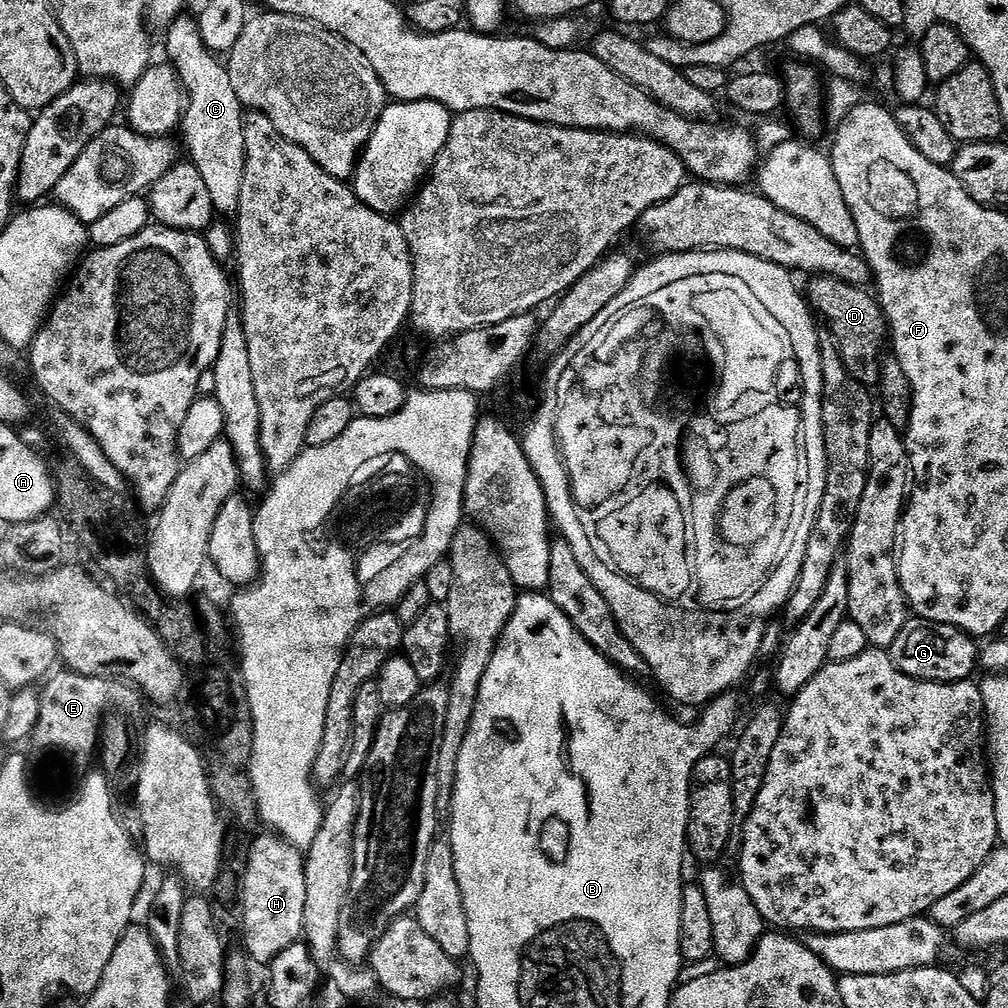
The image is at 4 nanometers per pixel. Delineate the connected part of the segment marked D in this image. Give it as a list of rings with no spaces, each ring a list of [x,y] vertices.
[[[818,276],[809,281],[808,288],[806,284],[806,299],[813,313],[823,323],[824,320],[828,323],[825,324],[827,331],[836,340],[836,349],[846,370],[861,384],[875,385],[880,378],[880,351],[886,348],[886,337],[889,335],[888,321],[884,319],[879,299],[863,287],[835,280],[833,276]]]

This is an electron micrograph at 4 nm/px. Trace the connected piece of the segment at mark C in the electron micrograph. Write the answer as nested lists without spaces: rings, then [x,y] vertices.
[[[191,15],[177,17],[166,29],[168,37],[164,48],[168,51],[167,63],[175,70],[184,90],[186,103],[184,115],[178,125],[179,135],[184,135],[184,144],[188,147],[187,159],[202,174],[206,190],[210,190],[210,202],[217,213],[231,217],[238,210],[242,190],[242,174],[246,158],[244,142],[244,121],[246,109],[238,94],[234,94],[234,85],[230,83],[230,74],[223,63],[202,42],[200,25]]]

